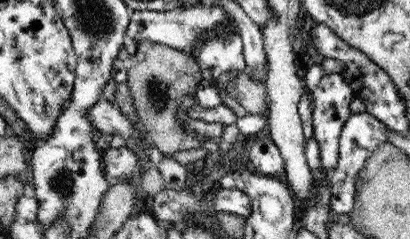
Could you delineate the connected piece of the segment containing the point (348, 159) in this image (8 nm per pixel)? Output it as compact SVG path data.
M366 111L351 114L345 121L339 137L339 167L337 167L337 171L333 171L332 175L328 175L331 209L338 214L352 213L357 196L357 175L367 165L367 160L377 147L389 141L389 132L382 121Z

